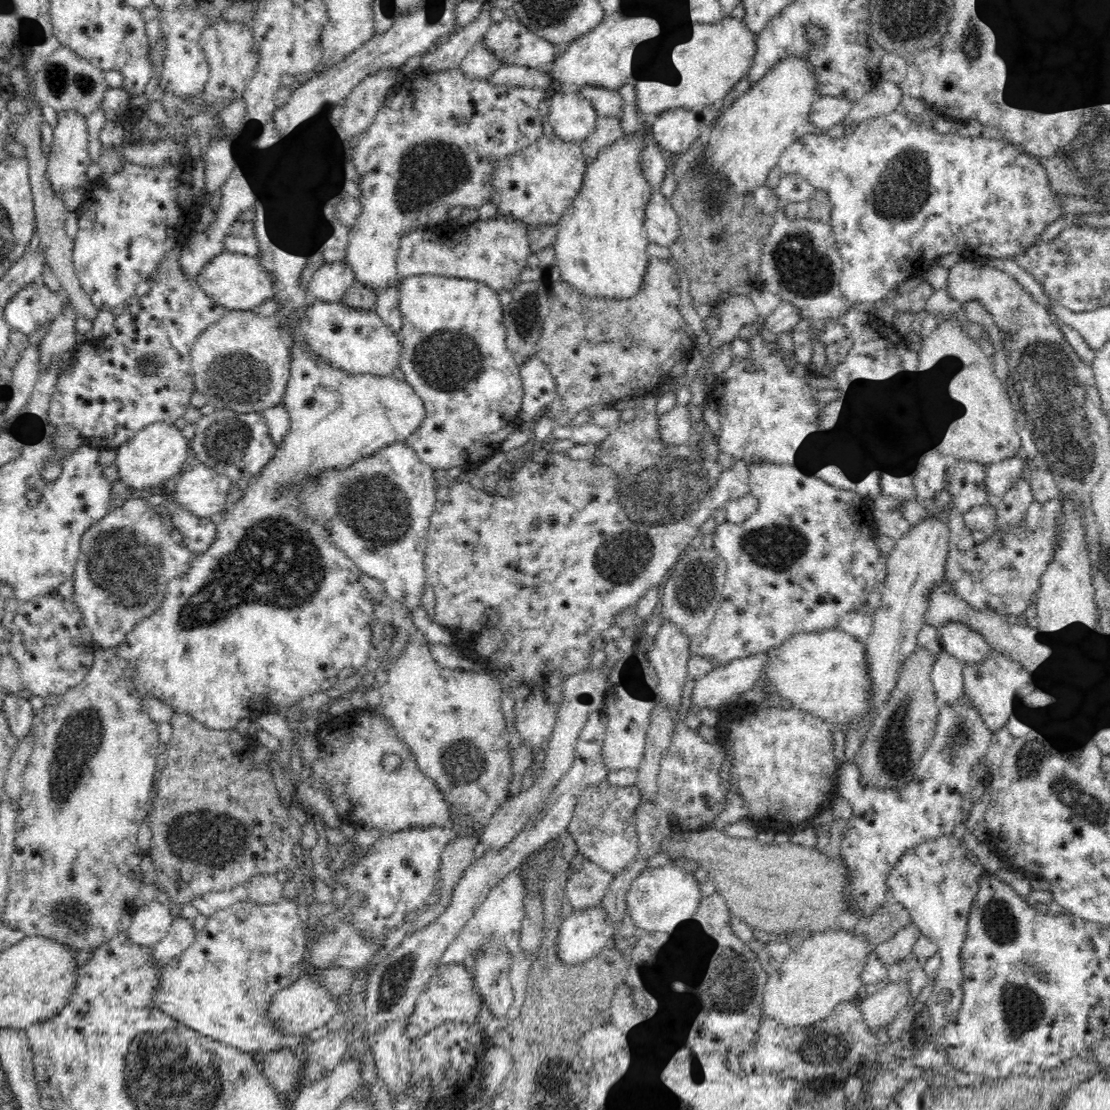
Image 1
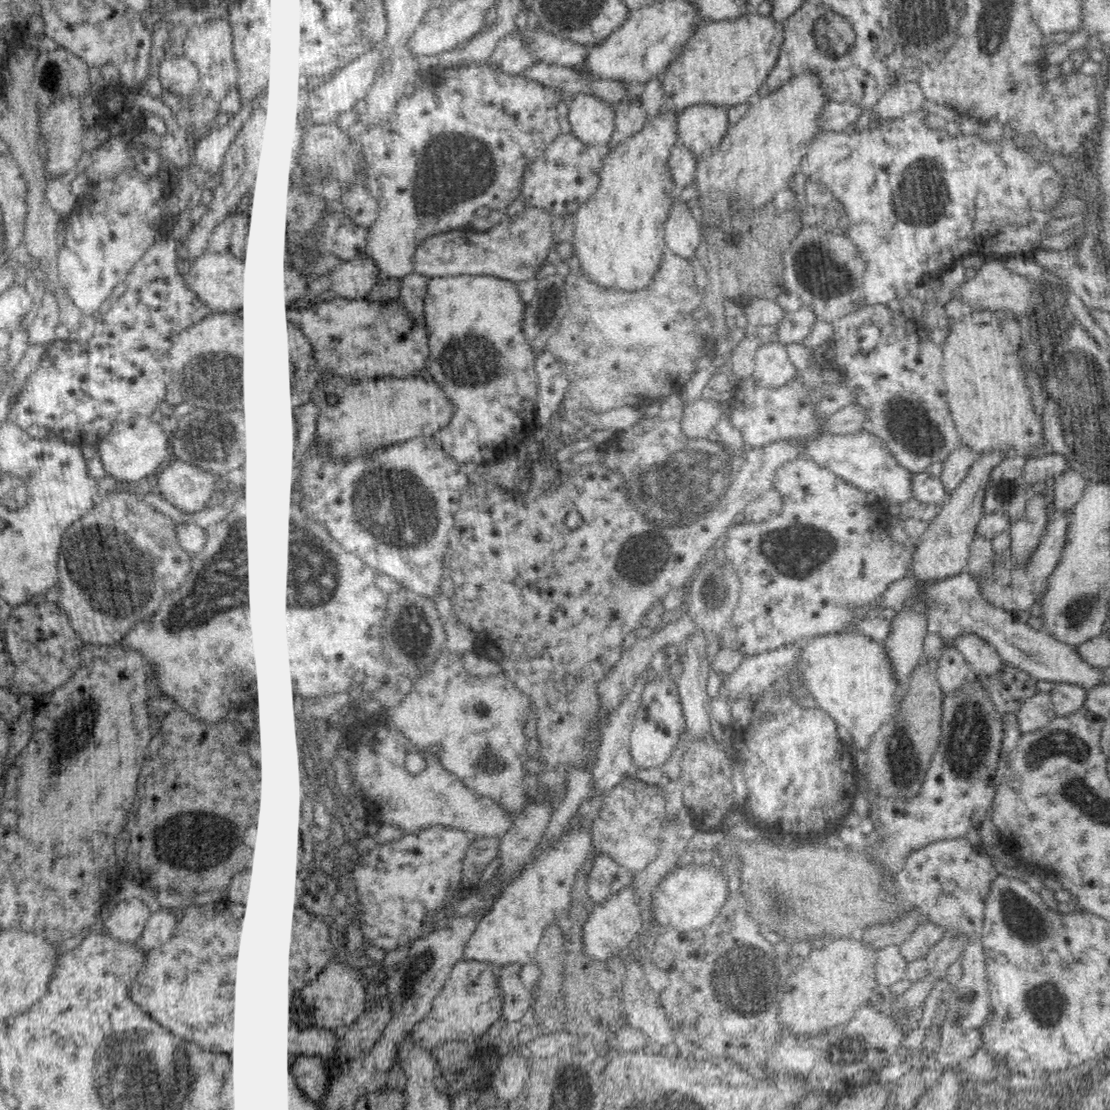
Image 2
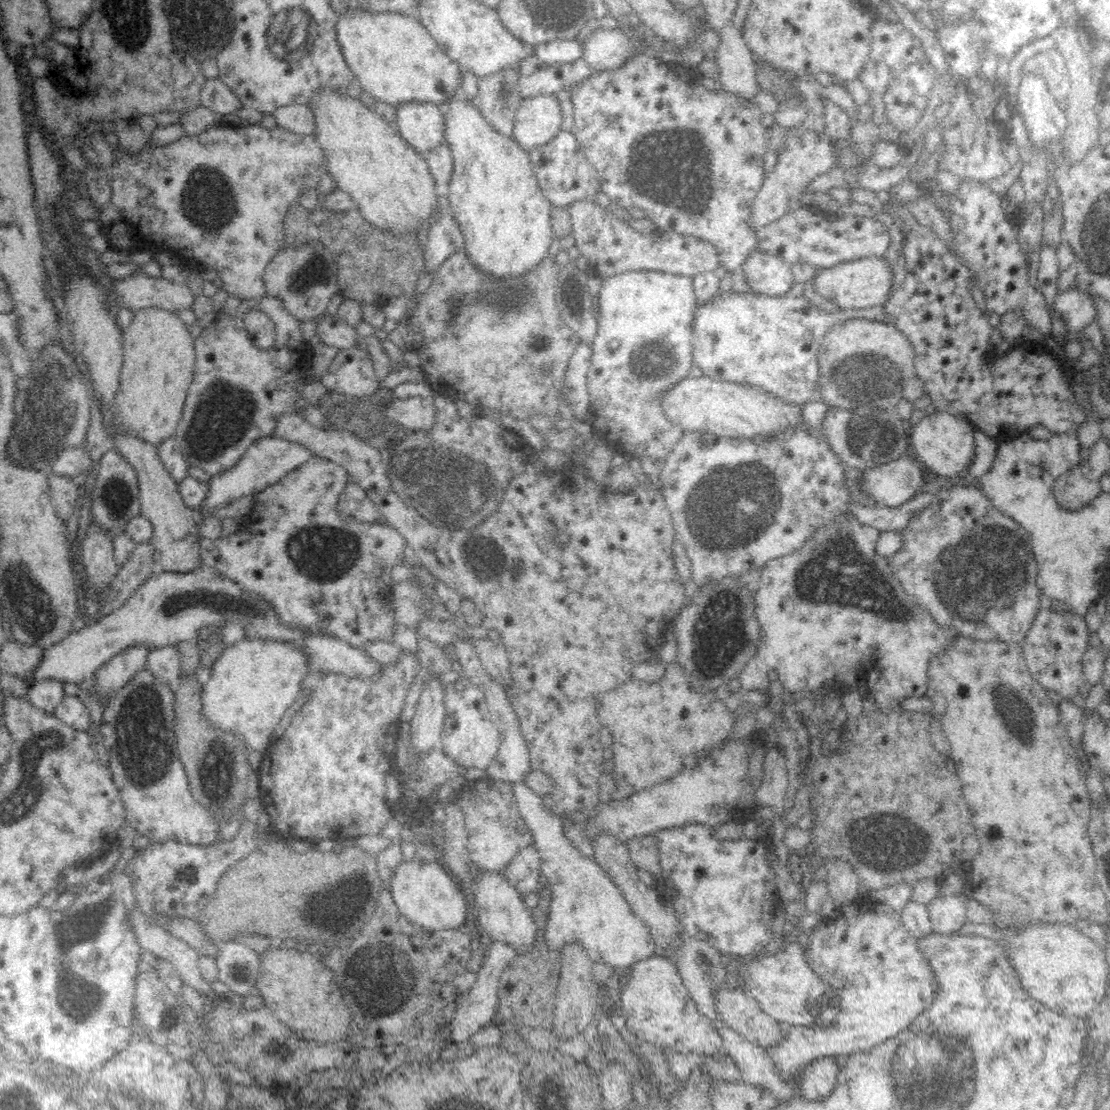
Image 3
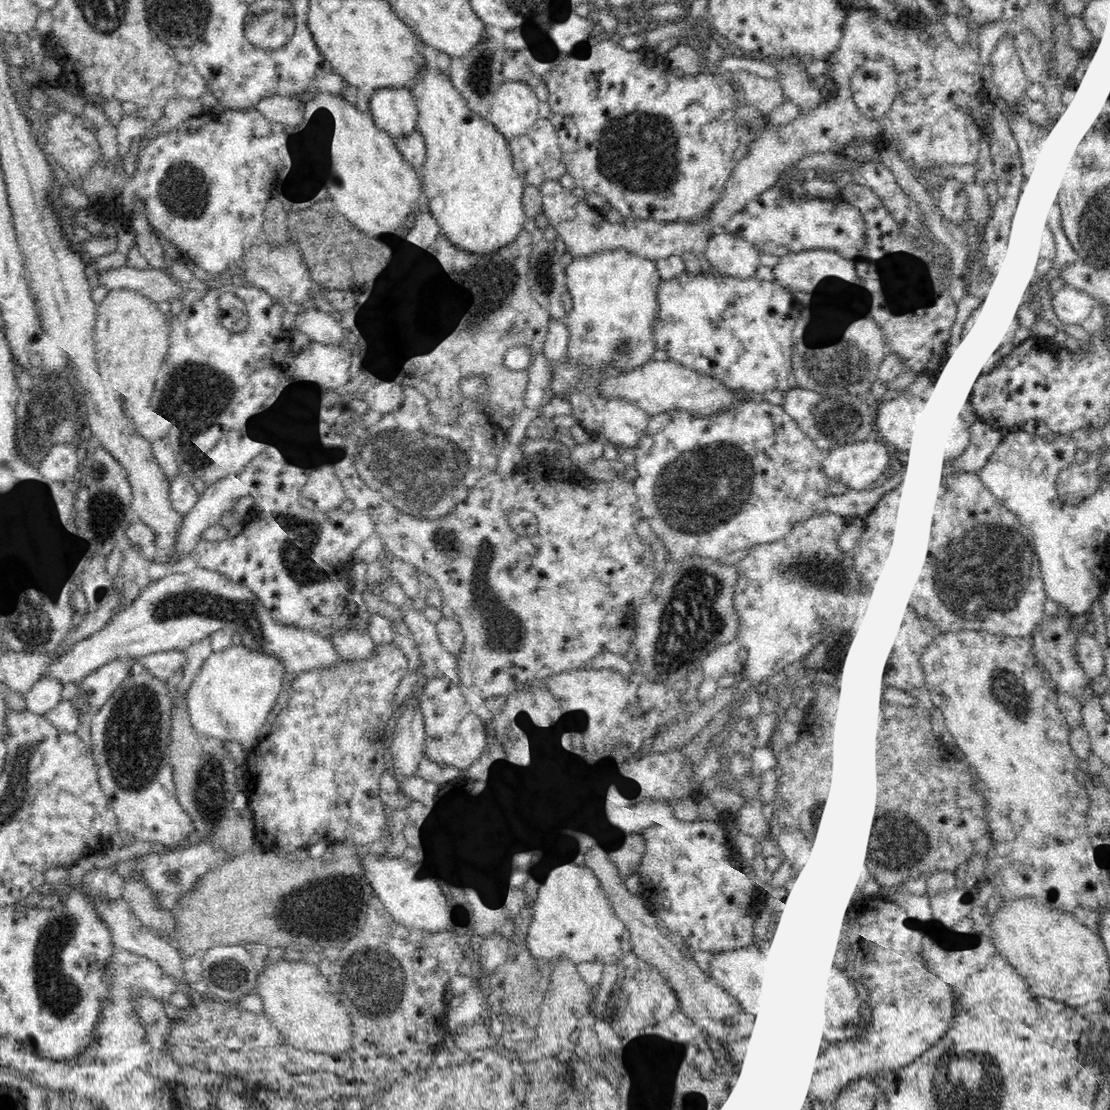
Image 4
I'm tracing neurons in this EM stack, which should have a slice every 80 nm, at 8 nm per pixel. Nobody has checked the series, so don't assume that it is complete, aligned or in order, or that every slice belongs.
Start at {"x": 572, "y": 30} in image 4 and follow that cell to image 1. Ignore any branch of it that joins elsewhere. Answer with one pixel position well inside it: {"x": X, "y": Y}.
{"x": 479, "y": 64}

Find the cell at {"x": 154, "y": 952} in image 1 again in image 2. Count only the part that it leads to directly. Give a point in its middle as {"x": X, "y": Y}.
{"x": 160, "y": 925}

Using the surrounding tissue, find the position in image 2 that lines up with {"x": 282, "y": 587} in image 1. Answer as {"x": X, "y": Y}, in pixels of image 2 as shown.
{"x": 301, "y": 587}

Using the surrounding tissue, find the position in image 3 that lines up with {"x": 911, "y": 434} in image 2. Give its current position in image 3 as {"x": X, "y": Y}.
{"x": 222, "y": 434}

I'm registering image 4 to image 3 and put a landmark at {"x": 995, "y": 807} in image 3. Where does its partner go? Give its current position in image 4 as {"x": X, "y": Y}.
{"x": 1002, "y": 804}

